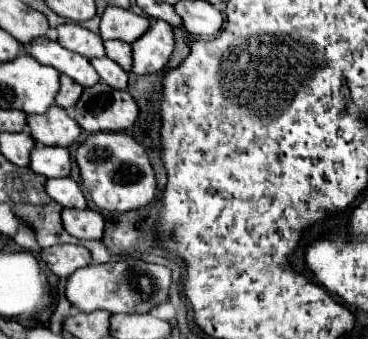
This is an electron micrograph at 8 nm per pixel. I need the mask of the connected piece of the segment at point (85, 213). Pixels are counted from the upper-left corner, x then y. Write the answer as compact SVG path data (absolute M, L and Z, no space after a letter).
M62 209L62 225L76 239L102 239L104 219L94 209Z

